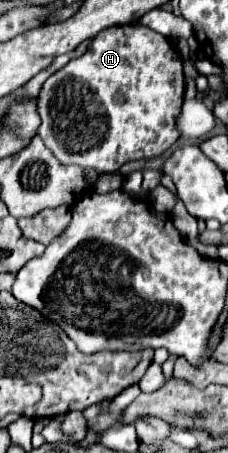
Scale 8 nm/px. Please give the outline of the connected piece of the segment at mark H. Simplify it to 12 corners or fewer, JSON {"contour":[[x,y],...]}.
{"contour":[[104,28],[42,84],[38,136],[112,172],[178,140],[182,56]]}

